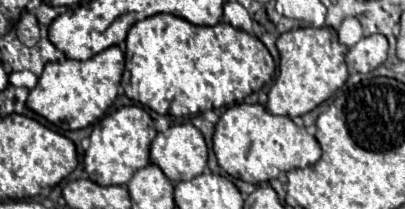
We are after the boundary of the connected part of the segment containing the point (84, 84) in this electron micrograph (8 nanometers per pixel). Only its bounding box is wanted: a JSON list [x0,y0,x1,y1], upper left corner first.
[26,46,124,130]

